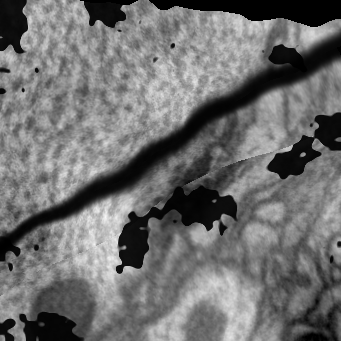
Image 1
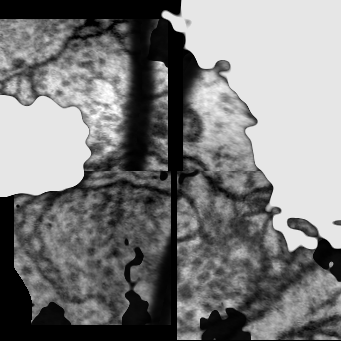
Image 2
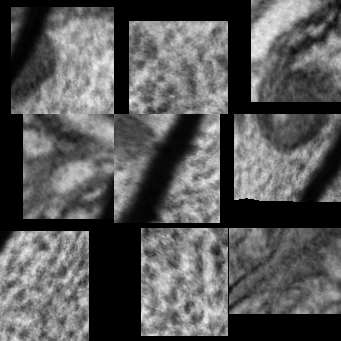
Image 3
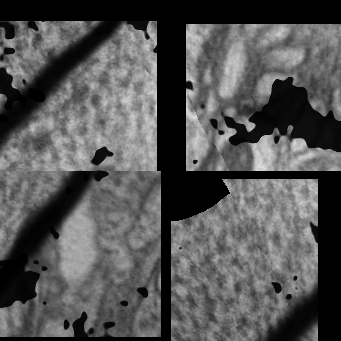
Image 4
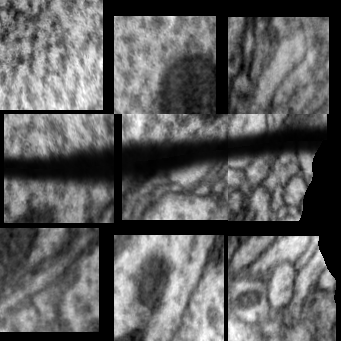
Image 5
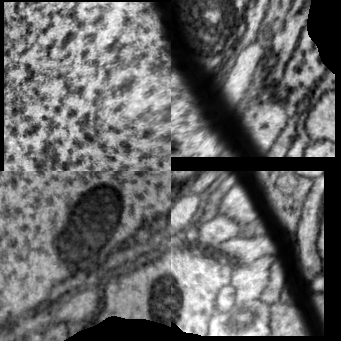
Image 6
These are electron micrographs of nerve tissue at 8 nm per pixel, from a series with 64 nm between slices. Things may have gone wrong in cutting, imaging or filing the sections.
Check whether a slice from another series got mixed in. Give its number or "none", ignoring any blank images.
2

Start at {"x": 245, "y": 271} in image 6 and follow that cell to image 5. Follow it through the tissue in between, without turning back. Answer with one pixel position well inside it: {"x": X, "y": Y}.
{"x": 260, "y": 212}

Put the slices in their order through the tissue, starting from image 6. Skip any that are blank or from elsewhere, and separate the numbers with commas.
6, 3, 4, 1, 5

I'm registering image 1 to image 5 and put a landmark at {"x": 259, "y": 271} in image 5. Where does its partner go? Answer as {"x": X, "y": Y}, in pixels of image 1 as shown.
{"x": 321, "y": 316}

